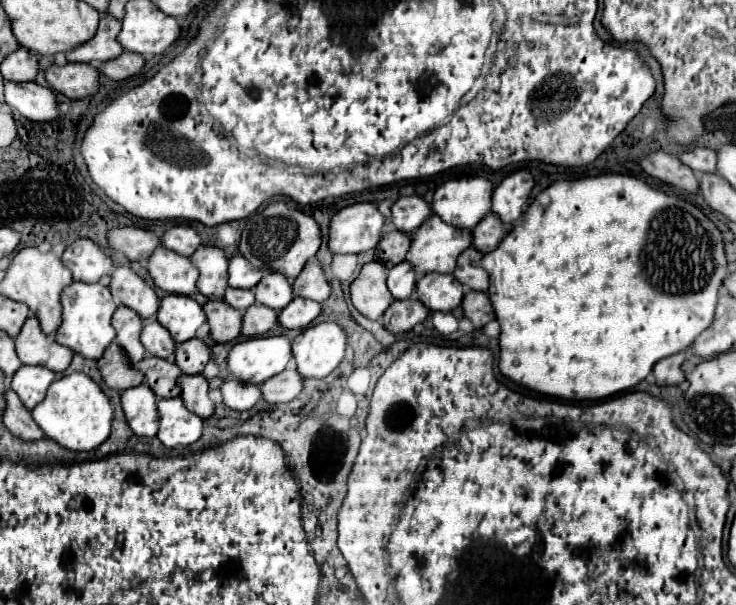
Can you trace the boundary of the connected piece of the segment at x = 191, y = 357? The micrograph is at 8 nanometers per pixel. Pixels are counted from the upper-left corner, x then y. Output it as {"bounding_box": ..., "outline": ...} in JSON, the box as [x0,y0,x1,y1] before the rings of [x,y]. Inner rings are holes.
{"bounding_box":[174,339,210,373],"outline":[[[188,339],[184,343],[176,345],[176,353],[174,353],[174,363],[178,365],[178,369],[182,373],[202,373],[202,369],[206,367],[206,363],[210,361],[210,349],[202,339]]]}

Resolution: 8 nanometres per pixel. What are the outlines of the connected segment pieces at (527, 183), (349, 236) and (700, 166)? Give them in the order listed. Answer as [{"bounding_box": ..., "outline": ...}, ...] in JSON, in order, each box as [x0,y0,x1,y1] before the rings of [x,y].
[{"bounding_box":[492,171,534,223],"outline":[[[528,171],[510,173],[492,193],[492,213],[498,215],[502,223],[518,221],[532,187],[534,179]]]},{"bounding_box":[328,203,384,253],"outline":[[[354,203],[340,209],[328,227],[328,249],[332,253],[362,253],[380,241],[384,217],[372,203]]]},{"bounding_box":[680,147,716,173],"outline":[[[692,147],[692,151],[680,155],[680,161],[696,173],[716,173],[716,151],[706,147]]]}]

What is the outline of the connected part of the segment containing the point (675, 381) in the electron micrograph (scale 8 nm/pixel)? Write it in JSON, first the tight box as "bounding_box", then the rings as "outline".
{"bounding_box":[654,351,686,385],"outline":[[[680,351],[672,357],[664,357],[654,365],[654,377],[658,385],[680,385],[684,381],[682,363],[686,361],[686,353]]]}

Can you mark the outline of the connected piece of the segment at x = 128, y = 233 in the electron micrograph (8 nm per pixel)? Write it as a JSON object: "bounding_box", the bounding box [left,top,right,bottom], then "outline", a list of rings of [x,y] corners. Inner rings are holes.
{"bounding_box":[106,227,160,263],"outline":[[[114,227],[106,233],[106,239],[114,251],[138,263],[146,263],[150,253],[160,245],[160,239],[152,231],[140,227]]]}

